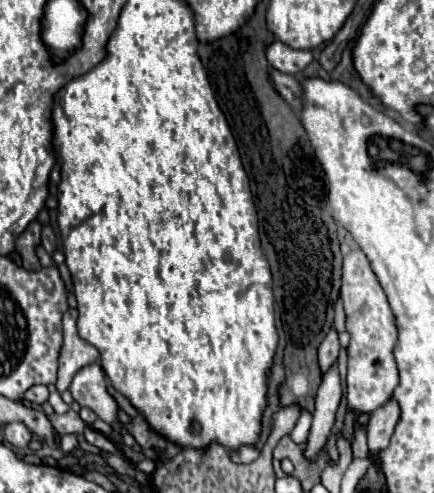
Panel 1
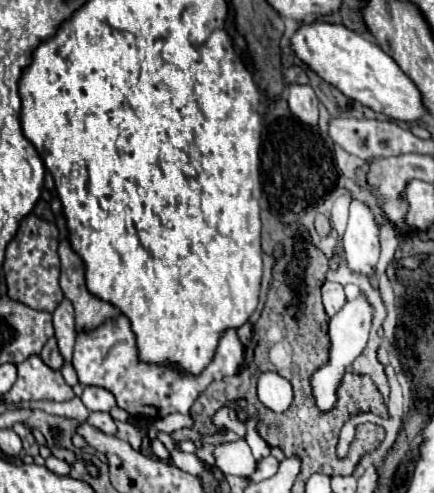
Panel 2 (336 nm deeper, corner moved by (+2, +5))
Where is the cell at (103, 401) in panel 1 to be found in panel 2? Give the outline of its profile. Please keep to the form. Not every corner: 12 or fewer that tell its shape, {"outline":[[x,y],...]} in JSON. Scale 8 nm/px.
{"outline":[[126,316],[76,336],[80,384],[114,394],[130,416],[188,414],[238,372],[244,346],[226,330],[200,376],[138,360]]}

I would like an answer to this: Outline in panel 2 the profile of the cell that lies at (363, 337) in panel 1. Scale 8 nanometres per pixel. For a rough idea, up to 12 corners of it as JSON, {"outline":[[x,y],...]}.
{"outline":[[360,202],[344,232],[348,268],[370,276],[380,256],[378,226]]}

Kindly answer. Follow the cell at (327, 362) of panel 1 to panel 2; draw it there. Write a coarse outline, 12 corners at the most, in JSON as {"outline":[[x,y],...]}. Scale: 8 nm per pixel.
{"outline":[[336,282],[322,286],[322,302],[332,318],[346,304],[344,288]]}

